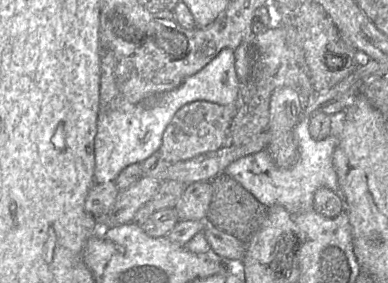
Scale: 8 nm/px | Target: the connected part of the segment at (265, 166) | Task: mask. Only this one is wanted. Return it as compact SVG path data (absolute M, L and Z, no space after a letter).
M304 115L294 128L299 148L299 159L294 166L290 168L277 166L267 149L263 149L233 161L224 172L239 182L266 207L279 205L291 215L313 210L314 193L321 187L336 192L342 198L332 163L333 153L338 146L338 137L329 135L323 140L314 139L309 132L310 117Z

